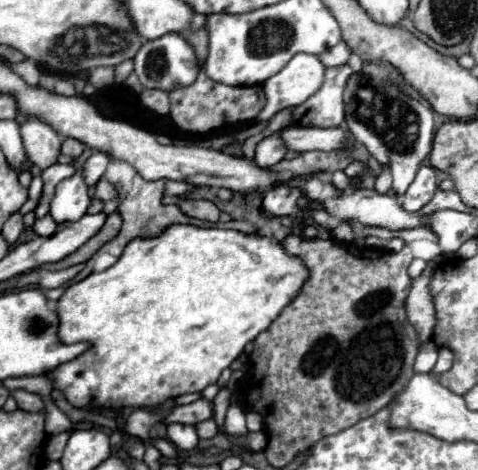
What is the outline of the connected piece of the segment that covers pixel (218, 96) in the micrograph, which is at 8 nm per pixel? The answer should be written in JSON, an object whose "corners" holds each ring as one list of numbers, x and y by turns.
{"corners":[[199,28,195,32,191,32,187,36,187,42,195,50,195,56,199,60,199,74,197,74,197,80,191,86,173,88,169,92,169,100,171,100,169,116,175,122,175,126,183,132,205,134,205,132,211,132,211,130,215,130,223,124,235,124,235,122,245,122,245,120,257,118,257,114,265,106,263,88,261,86,227,86,227,84,213,82,205,74,205,56,209,52,209,36,207,36,205,28]]}

